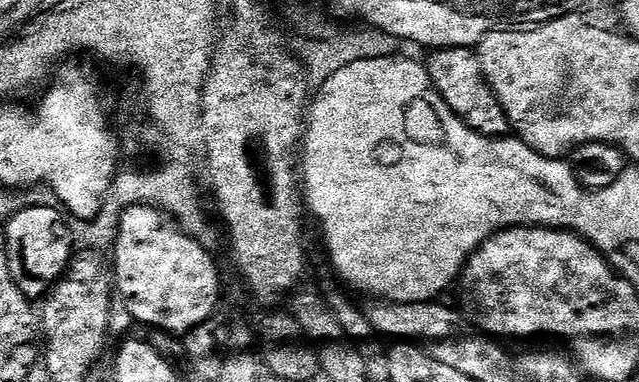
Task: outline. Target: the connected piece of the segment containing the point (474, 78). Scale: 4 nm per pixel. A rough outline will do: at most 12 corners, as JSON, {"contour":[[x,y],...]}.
{"contour":[[473,49],[430,52],[431,83],[485,137],[510,132]]}

